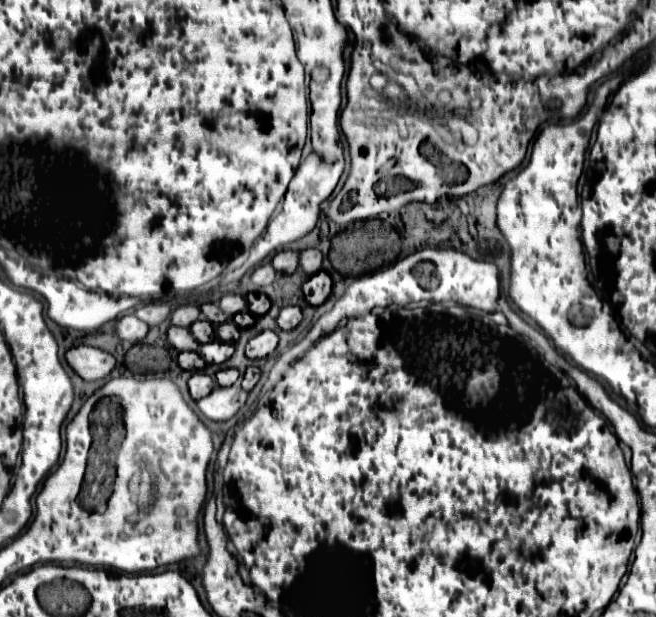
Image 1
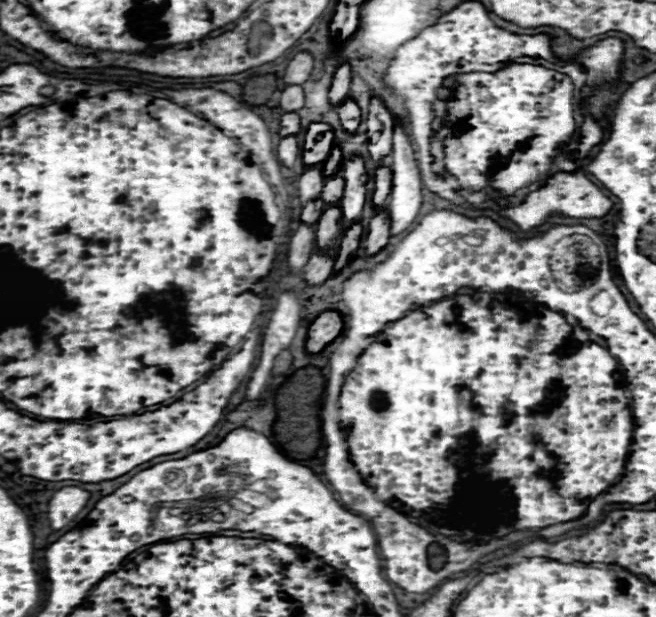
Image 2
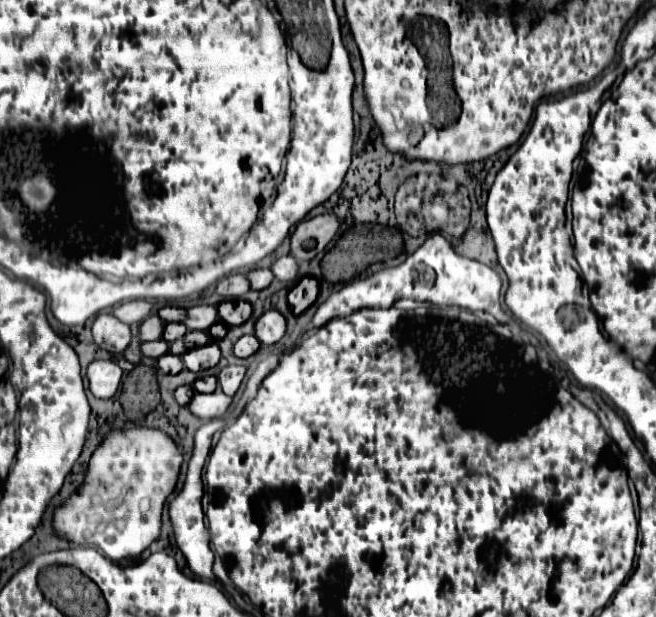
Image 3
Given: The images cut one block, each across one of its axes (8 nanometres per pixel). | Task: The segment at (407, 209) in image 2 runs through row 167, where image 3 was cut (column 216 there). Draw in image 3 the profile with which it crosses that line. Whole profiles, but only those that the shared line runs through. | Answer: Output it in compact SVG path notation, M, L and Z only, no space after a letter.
M220 388L212 394L194 394L194 398L190 400L188 408L194 416L202 418L202 420L212 420L212 418L220 418L228 406L230 406L232 398L226 396Z

